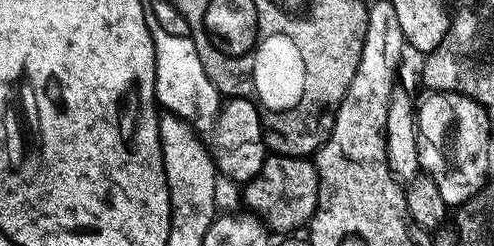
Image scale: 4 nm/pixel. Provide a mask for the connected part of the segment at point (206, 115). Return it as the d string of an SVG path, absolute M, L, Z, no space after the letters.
M155 18L149 19L149 32L155 45L155 93L158 104L168 114L177 115L184 123L188 123L194 131L212 132L223 96L207 77L193 40L189 36L175 37L166 33Z

